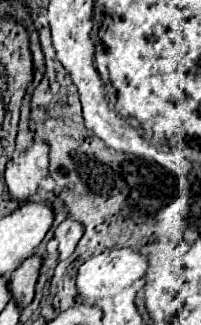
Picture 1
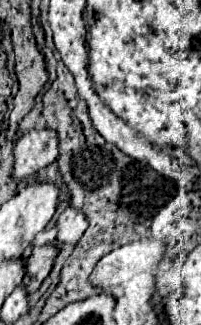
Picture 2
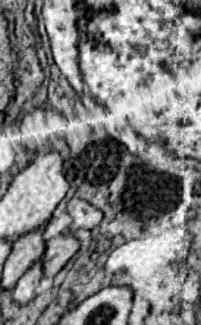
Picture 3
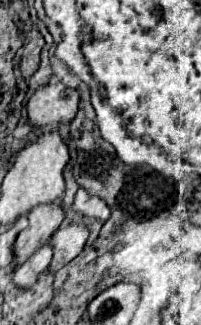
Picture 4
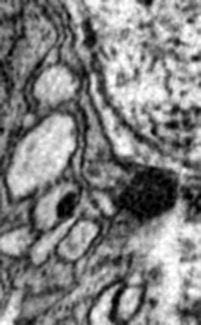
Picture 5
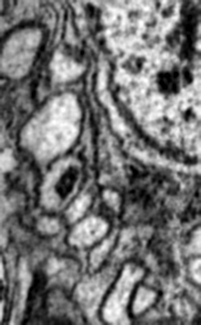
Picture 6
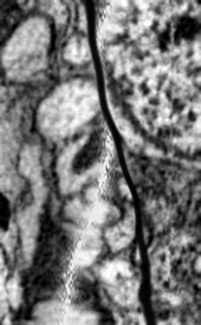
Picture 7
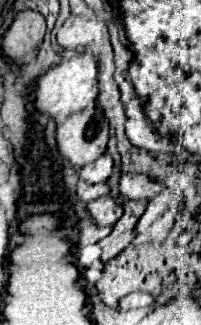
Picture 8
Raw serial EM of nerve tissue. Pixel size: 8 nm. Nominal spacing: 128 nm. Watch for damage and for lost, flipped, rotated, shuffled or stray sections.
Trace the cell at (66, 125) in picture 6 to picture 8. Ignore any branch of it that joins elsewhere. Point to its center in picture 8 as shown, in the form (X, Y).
(67, 88)

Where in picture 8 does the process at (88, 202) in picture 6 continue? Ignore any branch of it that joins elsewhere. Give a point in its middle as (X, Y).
(100, 171)

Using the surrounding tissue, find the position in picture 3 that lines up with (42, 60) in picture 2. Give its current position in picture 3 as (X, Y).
(38, 61)

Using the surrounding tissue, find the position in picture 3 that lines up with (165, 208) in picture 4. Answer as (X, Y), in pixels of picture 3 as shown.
(169, 207)

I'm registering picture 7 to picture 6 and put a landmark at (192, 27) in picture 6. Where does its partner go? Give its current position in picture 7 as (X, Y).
(184, 25)

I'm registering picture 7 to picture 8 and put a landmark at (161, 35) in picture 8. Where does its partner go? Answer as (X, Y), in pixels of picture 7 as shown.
(153, 33)

